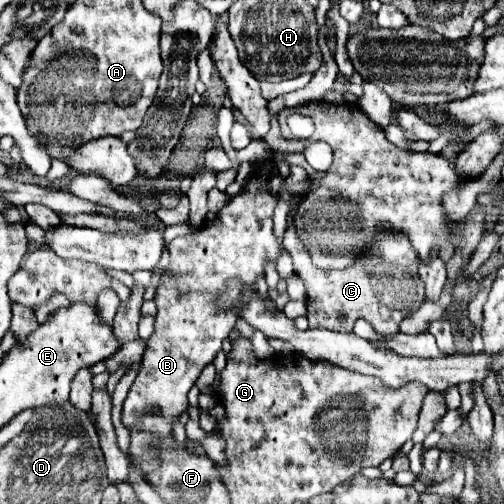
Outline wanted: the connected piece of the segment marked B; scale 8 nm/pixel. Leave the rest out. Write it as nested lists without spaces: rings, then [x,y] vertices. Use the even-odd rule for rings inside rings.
[[[264,164],[264,168],[248,180],[246,190],[222,208],[218,222],[208,222],[204,230],[192,238],[176,238],[168,244],[168,280],[162,280],[156,290],[154,302],[158,314],[154,334],[148,340],[148,350],[140,362],[128,398],[124,400],[122,412],[122,420],[132,434],[130,454],[142,472],[160,466],[156,440],[172,432],[172,422],[188,408],[190,388],[198,380],[202,368],[214,360],[224,338],[228,338],[238,320],[236,312],[214,308],[226,280],[246,278],[246,284],[254,282],[258,274],[264,274],[264,264],[276,262],[280,256],[278,242],[272,234],[272,212],[276,200],[268,194],[268,182],[272,180],[270,168],[270,164]],[[154,406],[158,406],[158,414],[144,414]]]

